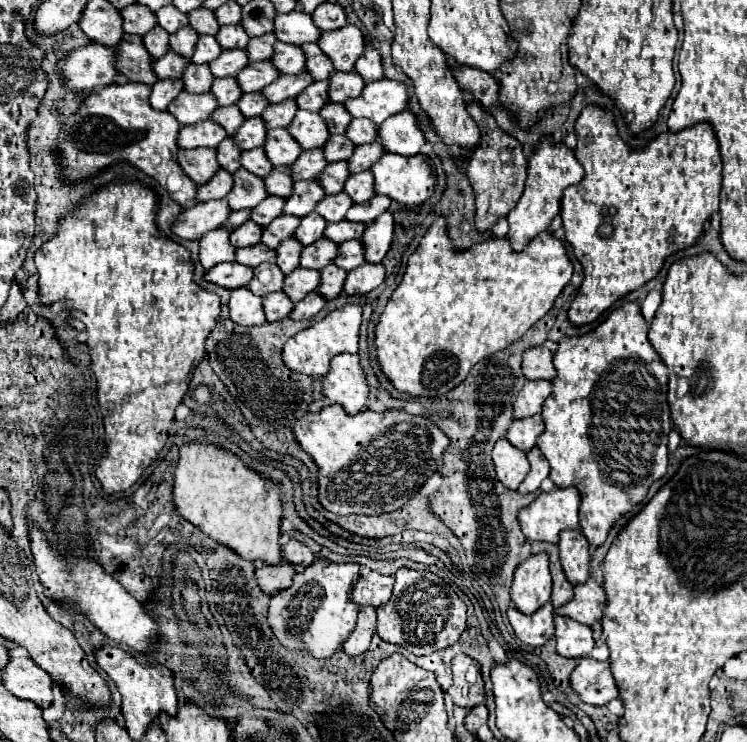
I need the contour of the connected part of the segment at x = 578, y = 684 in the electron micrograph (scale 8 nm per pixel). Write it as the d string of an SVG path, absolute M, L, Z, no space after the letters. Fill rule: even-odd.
M592 658L580 660L570 674L570 686L582 702L592 706L604 706L618 696L614 678L610 676L610 664Z

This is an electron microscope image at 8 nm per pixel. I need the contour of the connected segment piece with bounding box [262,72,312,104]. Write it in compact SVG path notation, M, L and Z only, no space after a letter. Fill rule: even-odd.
M302 72L296 76L278 76L278 80L262 88L262 94L270 104L278 104L282 100L298 96L298 92L302 92L302 88L306 88L310 82L312 80L308 72Z

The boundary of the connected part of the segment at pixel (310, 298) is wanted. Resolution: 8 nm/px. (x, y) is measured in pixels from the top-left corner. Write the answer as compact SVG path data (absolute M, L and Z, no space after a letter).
M310 292L310 294L304 296L304 300L294 304L290 318L294 318L294 320L314 318L324 308L324 304L326 304L326 300L322 300L322 296L318 296L318 292Z

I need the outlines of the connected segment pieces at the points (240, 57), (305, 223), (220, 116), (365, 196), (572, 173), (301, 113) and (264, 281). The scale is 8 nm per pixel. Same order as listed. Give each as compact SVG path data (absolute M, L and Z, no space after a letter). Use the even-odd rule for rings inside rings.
M224 50L208 66L210 66L210 72L214 78L222 78L222 76L236 76L240 72L240 68L246 64L248 64L248 60L246 60L244 50Z
M310 212L310 214L306 214L306 216L300 218L300 224L298 224L298 228L294 230L294 236L296 236L296 240L300 240L304 246L308 246L308 244L316 242L316 240L322 236L324 228L326 228L326 222L322 222L320 216L316 216L314 212Z
M224 106L224 108L216 108L216 112L212 112L212 116L210 116L216 124L220 124L230 136L232 136L232 132L242 124L242 120L244 120L244 116L238 112L238 108L236 106Z
M370 170L362 174L350 174L344 184L344 192L354 200L354 204L362 204L370 200L370 196L374 196L374 184L372 184Z
M542 138L542 142L538 144L528 164L528 178L526 178L524 194L520 196L514 210L510 210L510 214L506 216L510 224L506 238L510 240L510 246L514 252L522 252L530 244L530 240L534 240L540 232L548 228L548 224L560 212L562 192L568 186L578 184L582 178L584 178L584 168L578 164L574 152L566 148L564 144L552 144L550 138Z
M298 110L286 130L290 132L290 136L294 140L298 140L298 144L304 150L322 148L322 144L326 144L328 136L330 136L326 132L326 124L322 124L322 118L314 112L306 112L306 110Z
M264 262L258 264L258 268L254 268L254 276L248 284L248 290L254 292L256 296L266 296L270 292L278 292L282 288L282 280L284 274L276 264Z

